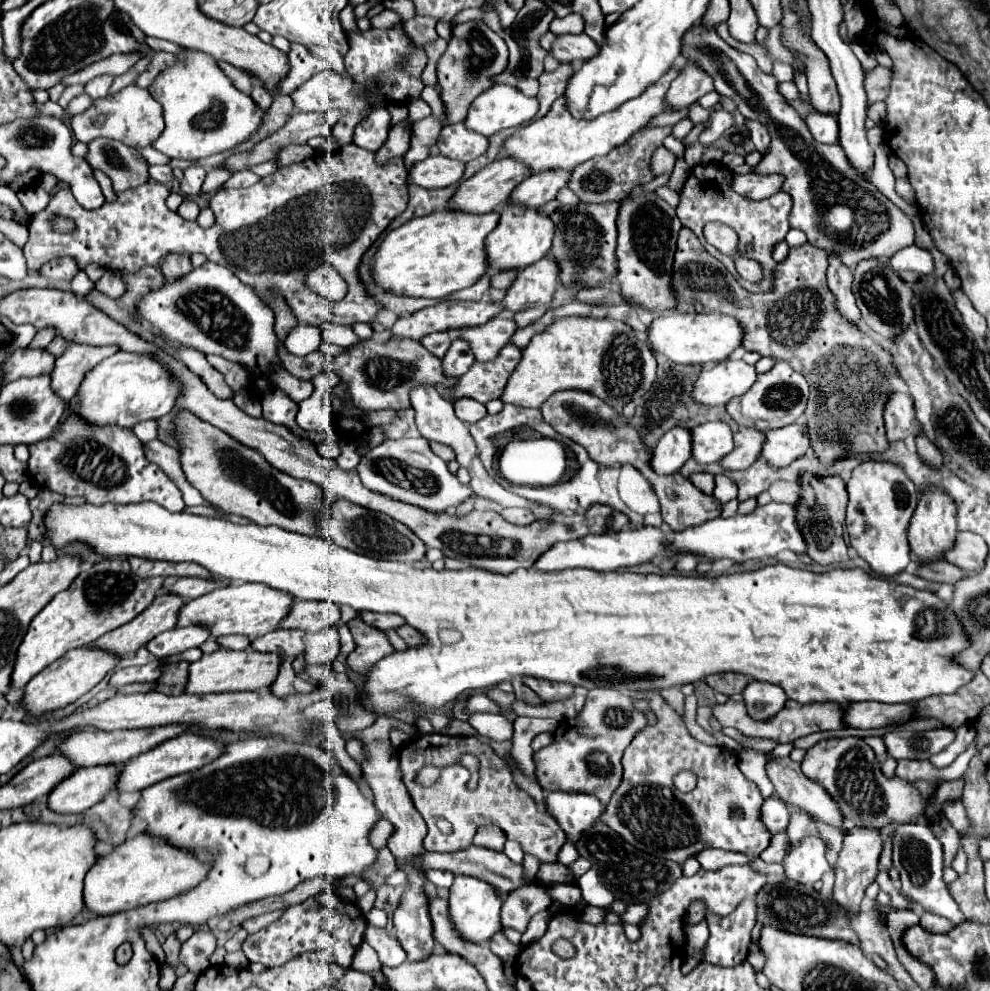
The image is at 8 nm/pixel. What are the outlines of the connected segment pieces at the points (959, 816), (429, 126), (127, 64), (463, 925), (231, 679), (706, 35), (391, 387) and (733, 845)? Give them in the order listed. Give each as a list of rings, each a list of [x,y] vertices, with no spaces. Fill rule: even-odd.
[[[961,798],[943,802],[941,812],[943,812],[943,816],[953,824],[953,828],[955,828],[959,834],[967,834],[967,832],[971,830],[971,820],[969,820],[969,816],[967,816],[967,810],[965,810]]]
[[[433,116],[421,118],[413,124],[411,148],[405,154],[407,168],[411,168],[411,164],[415,164],[431,154],[431,148],[435,144],[435,138],[439,138],[439,132],[441,132],[441,120],[433,120]]]
[[[131,52],[131,54],[115,54],[115,56],[109,56],[105,60],[99,60],[91,66],[85,66],[83,70],[79,70],[79,74],[71,74],[71,78],[63,78],[65,84],[85,84],[87,80],[95,78],[95,76],[101,76],[101,74],[113,74],[113,76],[119,76],[123,72],[127,72],[135,62],[139,62],[143,56],[137,52]]]
[[[455,876],[455,882],[449,890],[449,914],[451,914],[451,922],[455,930],[459,932],[463,940],[481,944],[481,946],[487,944],[489,938],[501,928],[499,910],[501,910],[501,900],[495,894],[495,890],[487,886],[487,882],[479,882],[467,876]]]
[[[217,650],[205,654],[201,660],[189,666],[189,680],[185,684],[187,694],[209,694],[209,692],[239,692],[239,690],[259,690],[267,688],[277,674],[279,656],[261,654],[261,652],[237,652],[237,650]]]
[[[699,24],[691,26],[683,38],[681,54],[687,60],[703,66],[705,72],[713,78],[715,90],[721,96],[729,96],[739,112],[767,126],[771,134],[771,150],[755,166],[759,174],[779,172],[785,176],[783,190],[793,196],[793,210],[789,214],[791,228],[799,228],[807,234],[807,240],[827,252],[839,250],[839,258],[847,266],[855,268],[863,258],[891,258],[905,246],[913,244],[915,232],[911,218],[905,216],[887,196],[883,196],[871,180],[861,176],[849,162],[845,152],[839,146],[827,146],[815,142],[805,120],[787,118],[787,100],[779,92],[779,82],[773,74],[759,70],[753,56],[743,54],[729,44],[725,44],[715,28],[701,28]],[[725,56],[737,66],[739,74],[745,80],[745,88],[737,90],[725,72]]]
[[[373,340],[359,342],[347,348],[341,356],[333,356],[329,360],[329,370],[335,370],[335,374],[341,376],[341,382],[349,386],[351,404],[365,410],[411,408],[409,394],[417,386],[433,386],[447,402],[455,402],[453,388],[457,378],[445,376],[443,360],[429,354],[429,350],[415,340],[387,340],[385,344]]]
[[[659,694],[649,700],[649,708],[657,714],[657,724],[643,728],[627,746],[623,754],[623,782],[615,790],[605,812],[601,814],[601,820],[605,820],[611,830],[621,834],[629,844],[639,846],[639,850],[647,850],[649,854],[661,854],[663,858],[679,864],[705,848],[723,848],[747,854],[749,858],[757,858],[769,846],[771,834],[769,830],[759,830],[759,826],[763,826],[763,822],[759,820],[759,798],[763,796],[757,784],[747,780],[745,774],[739,770],[739,758],[735,756],[735,752],[695,740],[685,728],[681,716],[671,706],[667,706]],[[681,770],[693,770],[693,774],[697,776],[697,786],[691,792],[679,792],[673,786],[673,776]],[[733,806],[743,808],[745,818],[741,822],[731,820],[729,812]]]

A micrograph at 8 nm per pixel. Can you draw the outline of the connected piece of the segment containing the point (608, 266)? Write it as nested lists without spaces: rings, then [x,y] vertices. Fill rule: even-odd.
[[[605,202],[605,204],[561,204],[553,214],[551,220],[555,224],[555,238],[551,244],[551,258],[559,266],[561,284],[577,282],[581,288],[603,288],[613,282],[617,272],[615,268],[615,240],[617,240],[617,210],[619,202]]]

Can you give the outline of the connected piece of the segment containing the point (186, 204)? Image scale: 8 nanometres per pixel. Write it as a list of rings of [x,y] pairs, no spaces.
[[[183,200],[177,212],[179,212],[179,216],[183,216],[185,220],[195,220],[197,214],[199,214],[199,204],[193,202],[193,200]]]

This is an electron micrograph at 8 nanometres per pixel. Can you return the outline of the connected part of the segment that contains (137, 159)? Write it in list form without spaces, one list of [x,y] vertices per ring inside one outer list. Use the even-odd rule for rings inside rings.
[[[95,138],[95,142],[89,144],[89,154],[85,160],[91,168],[103,170],[111,178],[113,190],[117,192],[131,186],[141,186],[149,180],[149,164],[135,148],[125,146],[119,140]]]

